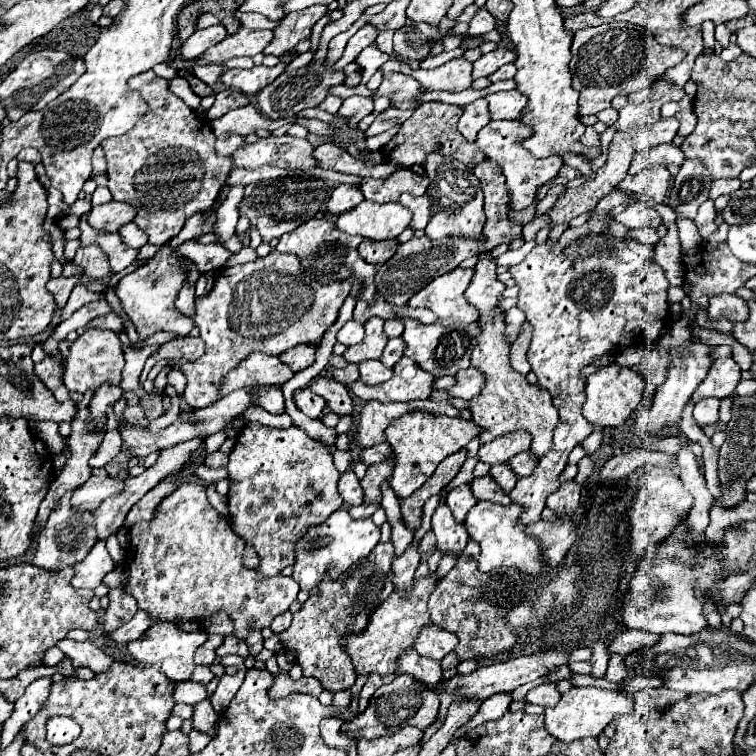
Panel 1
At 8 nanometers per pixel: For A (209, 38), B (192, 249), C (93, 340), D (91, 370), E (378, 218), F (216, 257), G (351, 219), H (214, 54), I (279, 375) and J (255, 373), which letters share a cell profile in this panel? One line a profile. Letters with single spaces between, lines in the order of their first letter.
A
B F
C D
E G
H
I J

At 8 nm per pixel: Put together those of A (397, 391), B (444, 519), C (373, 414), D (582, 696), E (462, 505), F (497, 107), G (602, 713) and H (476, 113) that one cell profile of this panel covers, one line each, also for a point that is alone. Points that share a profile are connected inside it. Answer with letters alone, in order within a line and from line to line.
A
B
C
D G
E
F
H

